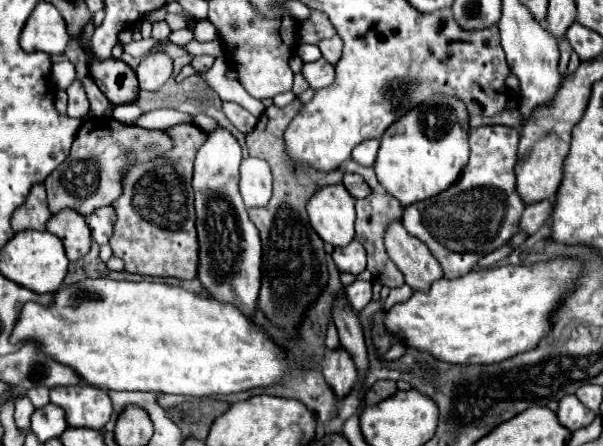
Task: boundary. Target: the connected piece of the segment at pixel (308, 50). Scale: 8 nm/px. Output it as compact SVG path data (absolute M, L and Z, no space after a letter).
M304 43L304 45L298 47L298 55L302 57L304 63L308 63L308 61L316 61L316 59L322 57L318 45L308 45L308 43Z

